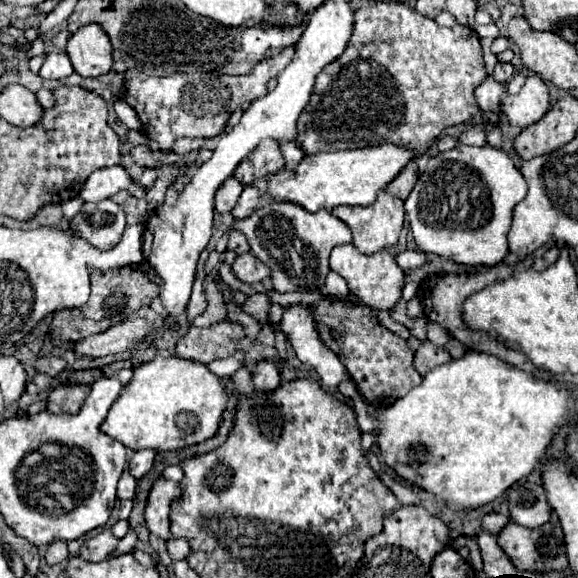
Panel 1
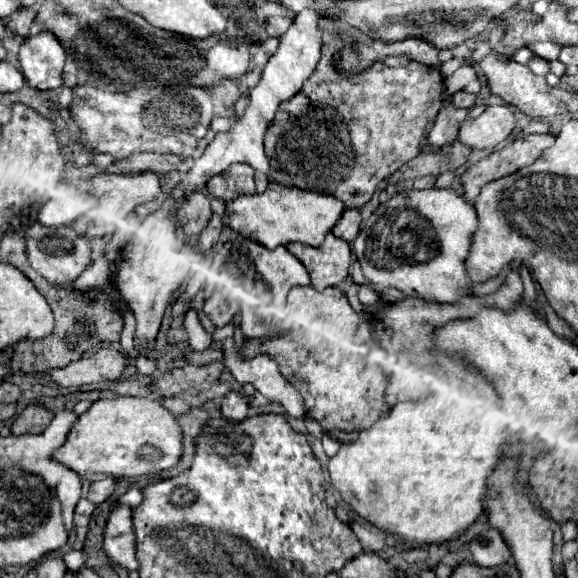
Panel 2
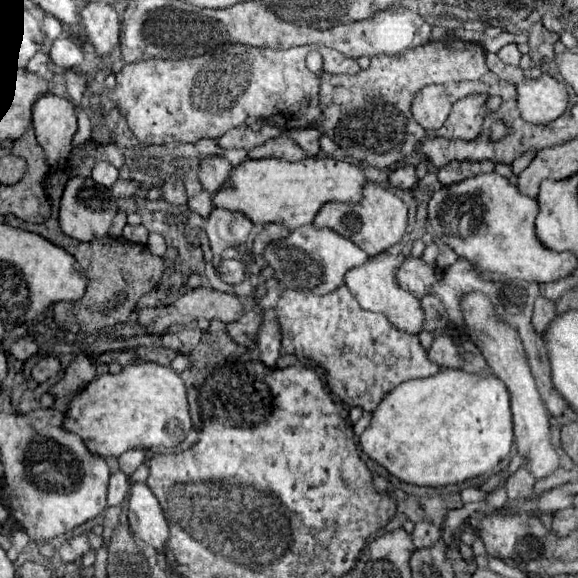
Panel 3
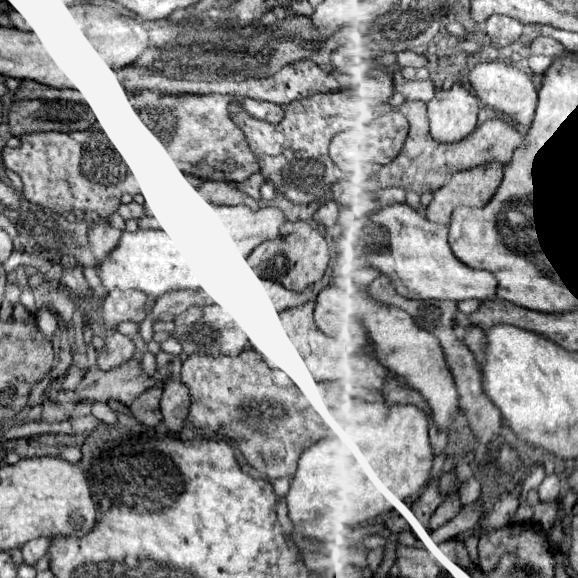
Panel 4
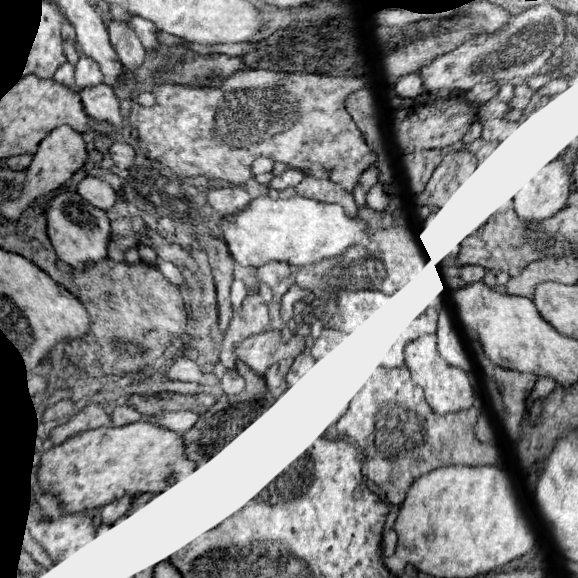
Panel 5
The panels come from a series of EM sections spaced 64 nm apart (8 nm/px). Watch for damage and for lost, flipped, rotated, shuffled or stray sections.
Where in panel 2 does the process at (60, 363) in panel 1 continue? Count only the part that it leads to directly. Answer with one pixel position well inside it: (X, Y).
(9, 393)

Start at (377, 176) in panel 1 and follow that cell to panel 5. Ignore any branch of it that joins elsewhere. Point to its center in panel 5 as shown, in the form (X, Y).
(302, 231)

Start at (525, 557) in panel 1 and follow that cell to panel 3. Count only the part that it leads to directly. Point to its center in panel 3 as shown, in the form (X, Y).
(520, 540)

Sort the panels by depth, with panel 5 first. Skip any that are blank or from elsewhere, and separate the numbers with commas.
5, 4, 3, 2, 1

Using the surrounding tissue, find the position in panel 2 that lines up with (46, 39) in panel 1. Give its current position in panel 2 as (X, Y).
(0, 50)

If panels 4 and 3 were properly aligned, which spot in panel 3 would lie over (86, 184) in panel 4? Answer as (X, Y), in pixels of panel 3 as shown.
(194, 113)

